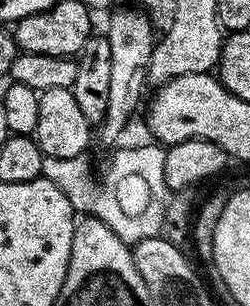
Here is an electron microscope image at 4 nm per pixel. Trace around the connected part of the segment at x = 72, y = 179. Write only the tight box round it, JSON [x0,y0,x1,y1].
[42,146,169,245]

